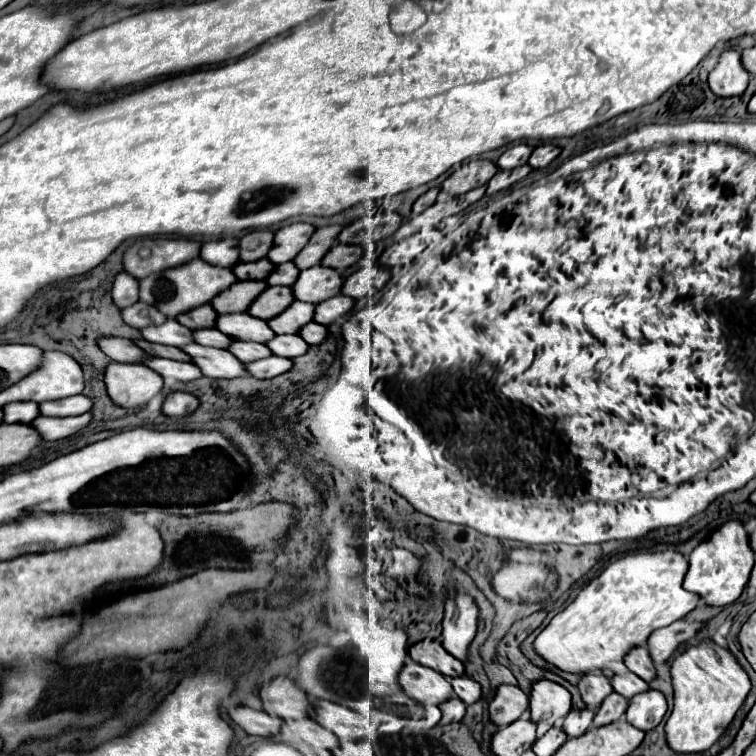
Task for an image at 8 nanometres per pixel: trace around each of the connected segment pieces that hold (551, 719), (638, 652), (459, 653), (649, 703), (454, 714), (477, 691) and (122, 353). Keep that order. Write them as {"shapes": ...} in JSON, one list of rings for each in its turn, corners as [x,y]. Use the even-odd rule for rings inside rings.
{"shapes":[[[[537,680],[529,696],[531,722],[547,722],[553,726],[557,720],[565,718],[571,710],[571,694],[561,684],[551,680]]],[[[633,648],[633,650],[629,650],[627,656],[625,656],[625,666],[631,672],[635,672],[639,678],[643,678],[645,682],[651,682],[657,676],[655,664],[653,664],[647,648]]],[[[447,594],[445,612],[443,612],[443,630],[441,644],[447,652],[451,652],[461,662],[467,660],[467,648],[477,632],[477,616],[479,608],[471,594]]],[[[647,690],[647,692],[643,692],[639,696],[633,696],[629,700],[625,718],[635,728],[647,732],[663,720],[665,712],[667,712],[665,696],[659,690]]],[[[451,696],[447,702],[441,702],[439,710],[441,710],[441,720],[439,720],[441,726],[451,722],[461,722],[461,718],[465,716],[465,704],[457,696]]],[[[457,676],[457,678],[451,678],[451,686],[455,690],[455,694],[465,702],[465,704],[473,704],[481,698],[481,686],[467,678],[467,676]]],[[[103,336],[99,340],[99,348],[113,362],[141,362],[145,358],[145,352],[127,338]]]]}

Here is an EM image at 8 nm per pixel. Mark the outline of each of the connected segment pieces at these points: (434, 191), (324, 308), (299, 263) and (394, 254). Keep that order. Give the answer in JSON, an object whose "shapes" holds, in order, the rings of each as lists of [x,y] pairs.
{"shapes":[[[[429,188],[425,194],[421,194],[421,196],[415,200],[415,204],[413,204],[413,216],[415,216],[415,214],[421,214],[425,208],[429,208],[429,206],[435,202],[437,194],[439,194],[439,188]]],[[[337,294],[337,296],[333,296],[333,298],[325,300],[325,302],[319,302],[319,304],[315,306],[315,316],[313,316],[313,320],[315,320],[317,324],[329,326],[329,324],[333,324],[337,318],[349,314],[349,310],[353,308],[353,302],[355,302],[353,298],[343,296],[343,294]]],[[[333,224],[333,226],[323,226],[317,228],[315,234],[311,236],[311,242],[307,242],[307,246],[297,254],[297,258],[293,260],[293,264],[299,270],[311,268],[315,264],[319,264],[319,260],[329,252],[329,248],[337,242],[337,234],[341,232],[341,226]]],[[[413,234],[397,244],[392,244],[389,248],[385,248],[385,252],[381,254],[381,264],[385,268],[393,268],[393,266],[405,266],[409,264],[419,252],[425,250],[427,242],[423,240],[415,240],[415,238],[421,238],[421,234]]]]}

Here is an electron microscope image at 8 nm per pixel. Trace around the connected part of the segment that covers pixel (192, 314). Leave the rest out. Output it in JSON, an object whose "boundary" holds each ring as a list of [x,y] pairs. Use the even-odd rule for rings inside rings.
{"boundary":[[[207,304],[207,306],[197,306],[195,310],[189,310],[187,314],[179,314],[177,320],[189,330],[197,330],[197,328],[213,328],[215,318],[217,318],[215,310]]]}

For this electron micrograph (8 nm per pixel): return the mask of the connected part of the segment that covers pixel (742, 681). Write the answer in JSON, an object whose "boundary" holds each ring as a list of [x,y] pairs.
{"boundary":[[[711,640],[687,648],[671,664],[673,710],[665,722],[667,746],[677,754],[695,754],[711,748],[727,730],[737,710],[745,702],[751,682],[747,672],[737,664],[729,650],[715,646]]]}

